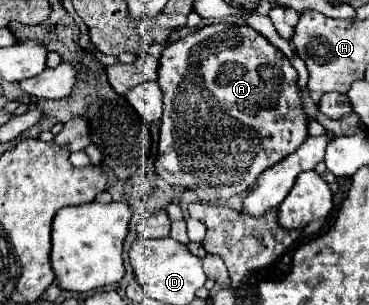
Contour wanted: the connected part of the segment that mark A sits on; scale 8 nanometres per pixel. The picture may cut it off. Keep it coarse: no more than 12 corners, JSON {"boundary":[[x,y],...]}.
{"boundary":[[247,24],[171,42],[155,170],[205,204],[307,138],[295,68]]}

